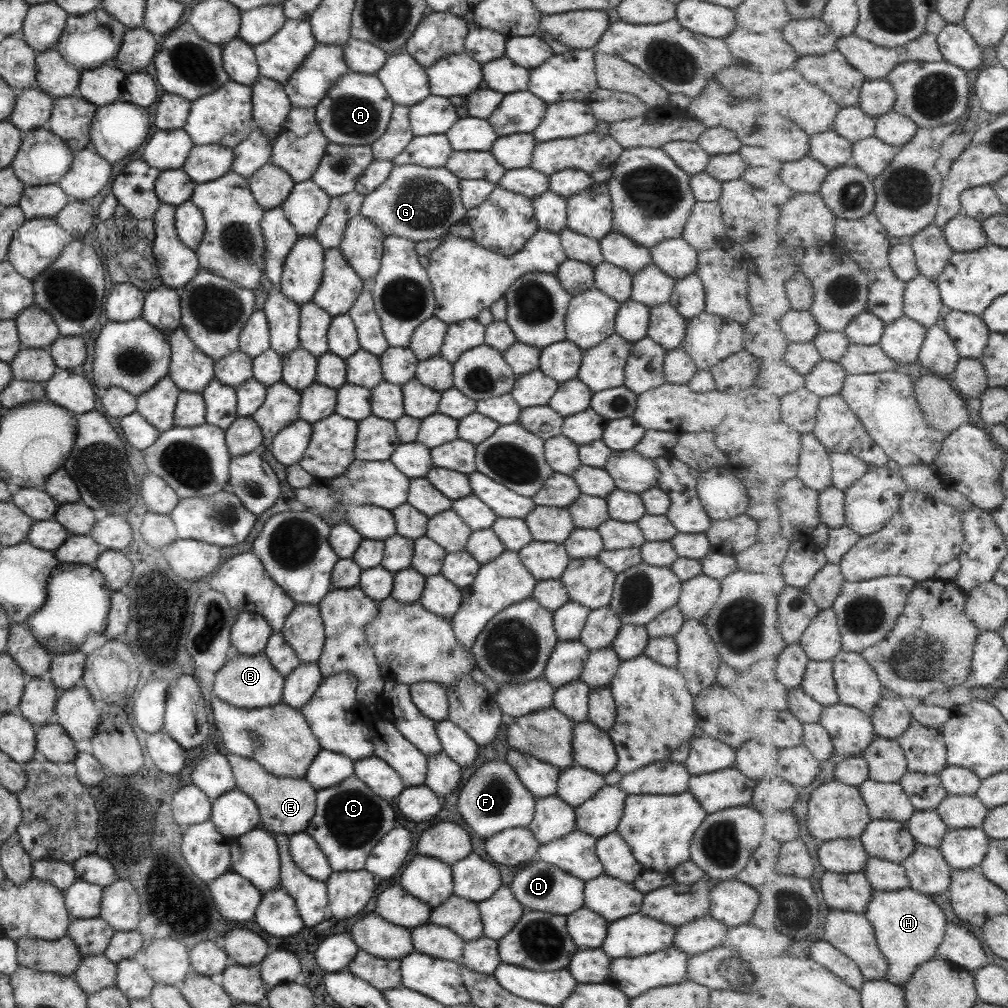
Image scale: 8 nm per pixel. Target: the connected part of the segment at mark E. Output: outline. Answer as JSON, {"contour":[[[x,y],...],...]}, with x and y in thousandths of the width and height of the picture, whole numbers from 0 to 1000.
{"contour":[[[226,747],[224,749],[233,783],[243,787],[254,798],[258,810],[258,820],[268,826],[290,828],[304,822],[312,809],[313,785],[302,773],[273,771],[261,764],[256,756]]]}

